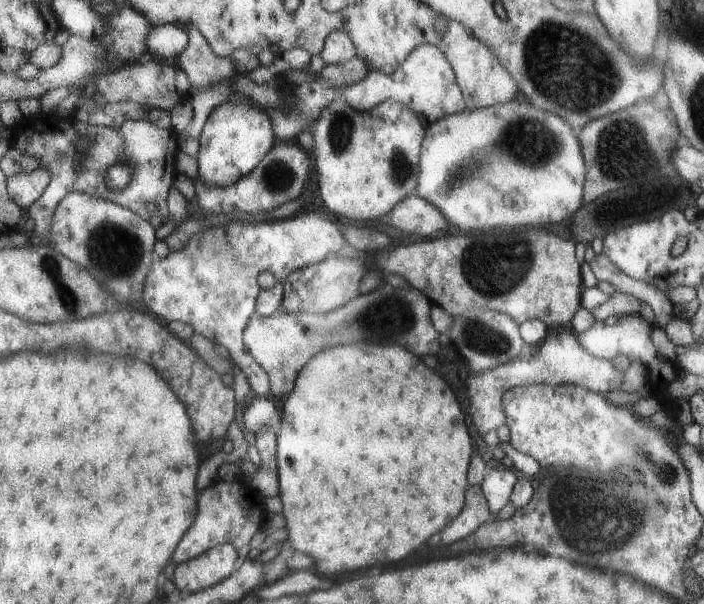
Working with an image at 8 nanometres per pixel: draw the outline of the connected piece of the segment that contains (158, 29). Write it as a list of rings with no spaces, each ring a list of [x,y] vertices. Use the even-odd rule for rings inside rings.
[[[153,24],[147,36],[149,56],[155,60],[183,56],[189,48],[189,42],[191,34],[187,34],[185,26],[175,26],[175,24],[165,24],[165,26]]]

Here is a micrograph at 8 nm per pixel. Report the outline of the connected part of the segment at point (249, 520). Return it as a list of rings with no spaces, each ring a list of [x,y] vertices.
[[[235,478],[235,480],[215,480],[213,488],[201,492],[201,508],[197,516],[197,524],[189,528],[185,534],[185,540],[177,546],[177,552],[173,554],[177,566],[185,564],[189,560],[197,560],[199,556],[205,556],[205,552],[211,552],[213,548],[233,544],[237,550],[241,550],[245,544],[251,544],[257,532],[267,528],[267,506],[265,506],[265,494],[255,486],[253,480],[247,478]]]

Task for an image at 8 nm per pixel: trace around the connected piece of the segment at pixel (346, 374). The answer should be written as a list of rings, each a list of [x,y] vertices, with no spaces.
[[[355,342],[347,346],[325,348],[319,356],[315,356],[297,380],[297,388],[287,398],[283,406],[283,424],[279,432],[279,476],[281,476],[281,500],[283,500],[283,516],[289,528],[289,542],[307,554],[317,558],[317,568],[323,574],[341,574],[355,572],[373,564],[397,564],[407,554],[425,544],[433,534],[441,532],[449,522],[453,522],[465,508],[465,492],[467,492],[467,472],[473,456],[473,442],[469,436],[469,426],[465,412],[455,398],[455,392],[447,384],[443,376],[435,370],[421,364],[421,358],[397,344],[371,344],[371,342]]]

